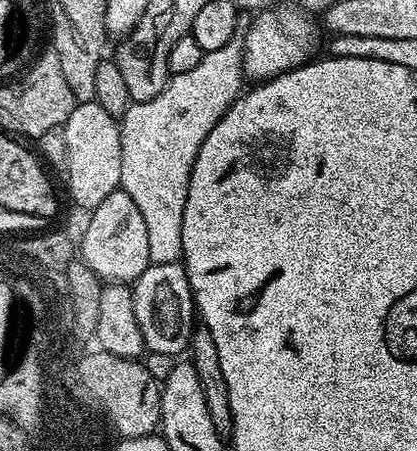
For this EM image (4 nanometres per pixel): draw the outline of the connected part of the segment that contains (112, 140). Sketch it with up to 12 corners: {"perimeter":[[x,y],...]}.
{"perimeter":[[95,100],[62,129],[70,197],[93,211],[122,183],[122,130]]}

